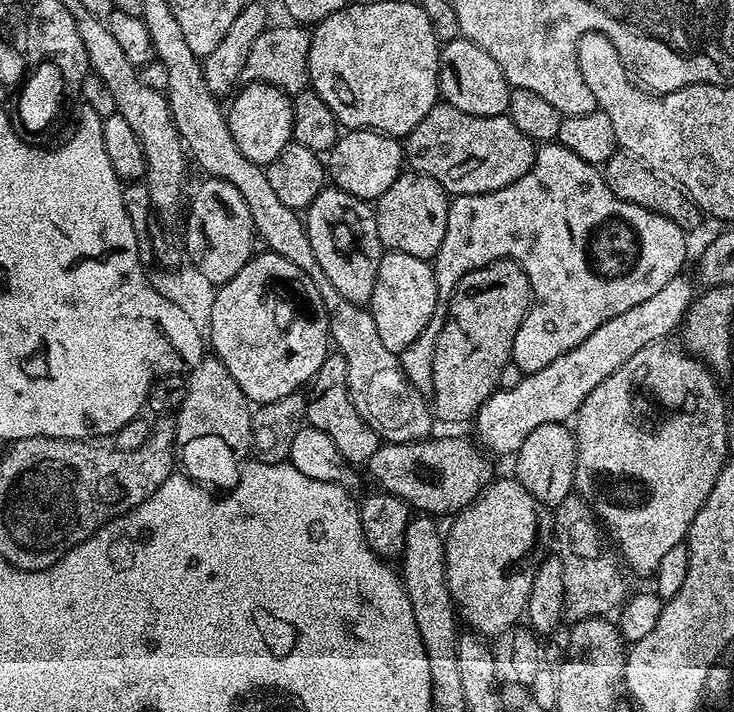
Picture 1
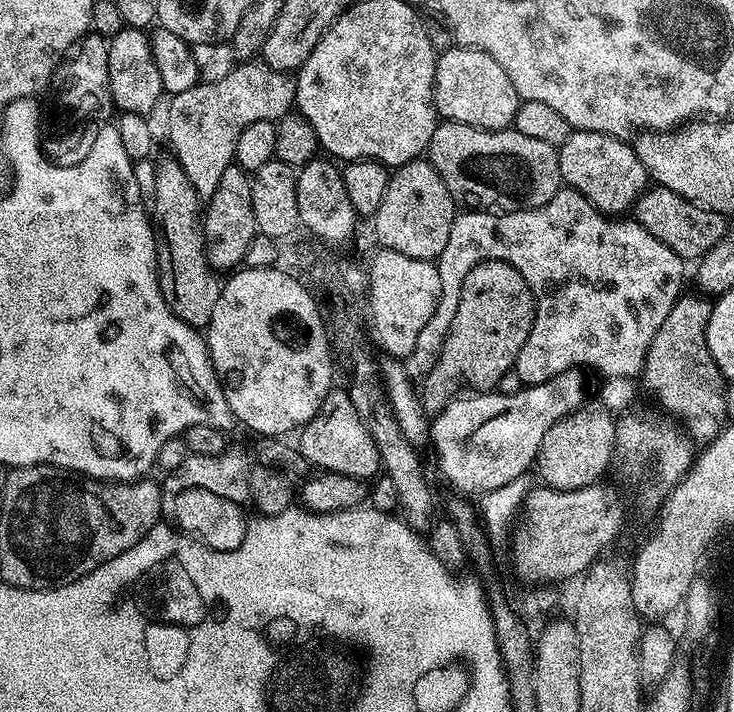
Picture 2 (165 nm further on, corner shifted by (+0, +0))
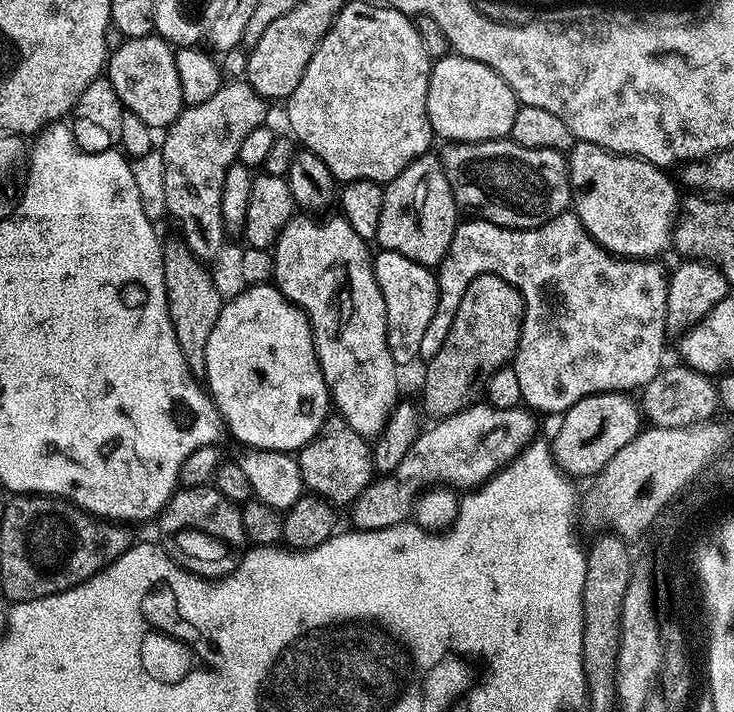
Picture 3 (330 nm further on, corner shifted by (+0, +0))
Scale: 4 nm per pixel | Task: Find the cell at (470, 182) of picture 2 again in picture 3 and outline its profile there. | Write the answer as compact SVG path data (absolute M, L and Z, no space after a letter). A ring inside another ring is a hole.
M510 138L477 144L448 142L443 147L438 152L440 166L450 182L456 203L461 209L469 208L472 211L469 213L475 214L479 219L489 220L503 228L537 228L569 211L572 183L565 153L518 146Z

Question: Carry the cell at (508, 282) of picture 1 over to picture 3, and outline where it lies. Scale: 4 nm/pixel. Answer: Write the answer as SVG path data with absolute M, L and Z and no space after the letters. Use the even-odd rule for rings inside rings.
M482 274L466 286L466 294L458 302L454 322L442 342L442 350L427 361L424 372L424 404L422 412L425 417L433 416L433 421L442 421L448 416L458 414L481 399L490 377L498 369L505 367L515 357L516 347L520 341L520 327L524 321L524 299L510 282L494 274Z

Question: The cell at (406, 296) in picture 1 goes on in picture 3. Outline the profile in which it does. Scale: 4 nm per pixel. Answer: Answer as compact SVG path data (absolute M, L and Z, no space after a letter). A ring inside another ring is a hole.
M383 250L375 253L372 269L386 302L390 358L394 358L397 366L417 363L422 350L422 337L426 335L430 318L434 318L438 306L440 291L436 285L436 272L429 265L414 262L397 252Z

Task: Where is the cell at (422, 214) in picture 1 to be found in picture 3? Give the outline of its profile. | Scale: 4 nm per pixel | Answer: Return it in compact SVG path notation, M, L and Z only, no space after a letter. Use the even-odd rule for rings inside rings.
M425 154L418 157L402 174L398 174L384 185L384 197L382 198L382 218L378 218L378 234L375 243L383 251L397 252L406 258L410 258L419 264L429 266L439 265L444 259L446 250L450 250L450 242L456 233L458 223L458 205L450 182L446 178L443 168L440 166L439 155Z

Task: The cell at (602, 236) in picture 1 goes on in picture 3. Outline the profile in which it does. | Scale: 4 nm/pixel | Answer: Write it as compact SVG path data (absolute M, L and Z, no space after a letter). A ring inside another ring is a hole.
M569 210L563 212L558 218L538 226L537 228L503 228L489 220L479 218L468 218L465 222L457 223L456 233L450 242L450 250L446 250L444 259L438 265L436 272L436 285L440 293L438 294L438 306L434 318L430 318L430 327L426 330L426 335L422 337L422 350L420 351L420 360L427 362L432 359L438 350L442 350L442 342L454 322L454 314L458 310L458 302L462 294L466 294L466 286L474 278L482 274L494 274L510 286L514 286L520 292L521 298L524 299L524 321L520 327L520 341L516 347L514 357L514 367L518 374L518 390L520 399L533 413L556 412L563 414L568 411L574 402L578 402L587 396L593 396L599 392L627 392L631 393L632 388L642 390L648 383L660 373L664 360L664 328L669 327L668 323L668 276L666 272L656 265L656 262L647 262L645 260L629 260L627 258L615 258L611 253L605 251L596 243L596 240L582 226L582 222L577 218L575 211Z

